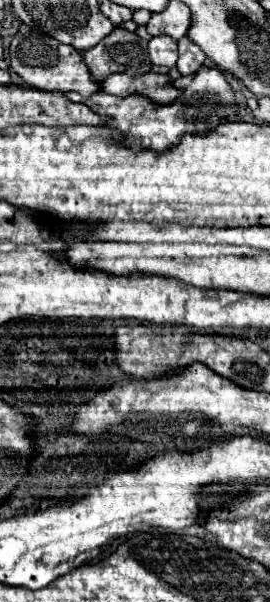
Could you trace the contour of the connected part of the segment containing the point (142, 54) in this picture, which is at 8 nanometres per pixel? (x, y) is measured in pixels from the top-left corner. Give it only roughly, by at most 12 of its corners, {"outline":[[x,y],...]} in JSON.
{"outline":[[114,28],[82,52],[90,74],[150,72],[148,42]]}

